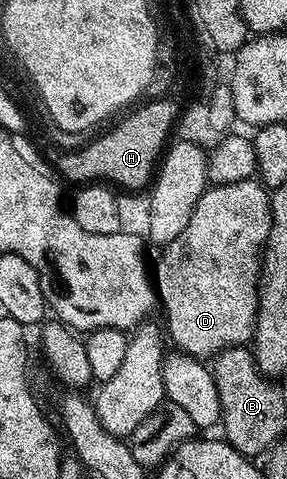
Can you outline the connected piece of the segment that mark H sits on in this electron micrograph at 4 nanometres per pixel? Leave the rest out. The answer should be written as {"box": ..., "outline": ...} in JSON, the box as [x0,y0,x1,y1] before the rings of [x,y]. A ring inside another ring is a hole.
{"box":[54,100,177,190],"outline":[[[161,100],[158,105],[148,107],[145,115],[133,117],[133,121],[124,127],[117,122],[113,123],[109,132],[102,133],[85,148],[80,148],[77,152],[62,153],[54,160],[55,171],[65,181],[73,180],[76,186],[103,182],[120,190],[147,189],[153,183],[158,165],[166,151],[168,135],[172,136],[176,127],[177,120],[173,117],[172,104]]]}

